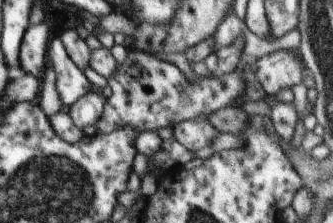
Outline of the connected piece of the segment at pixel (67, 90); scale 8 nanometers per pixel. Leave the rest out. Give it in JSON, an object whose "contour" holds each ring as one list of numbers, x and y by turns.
{"contour":[[60,38,53,39,48,52,56,73,56,87,61,101,71,106,90,91,92,83,70,59]]}

